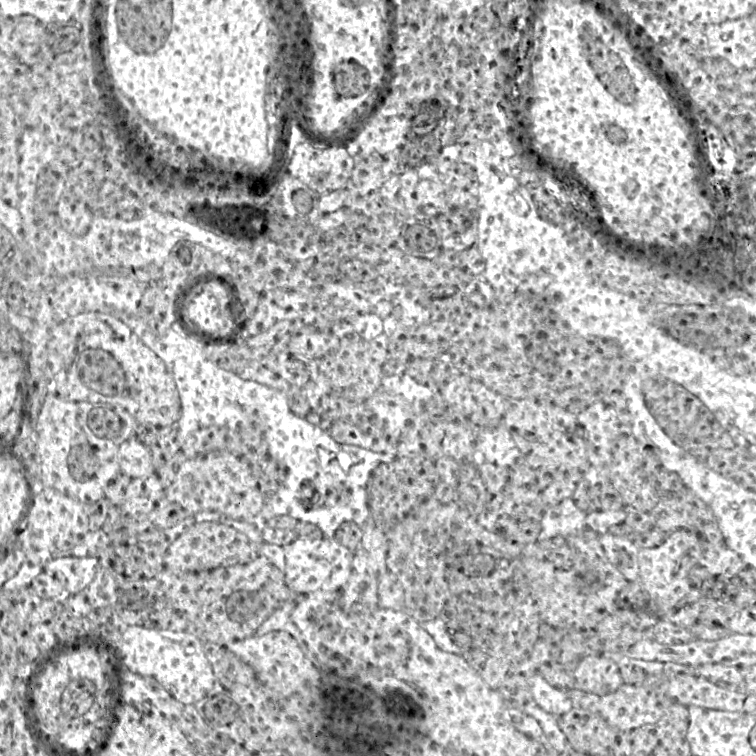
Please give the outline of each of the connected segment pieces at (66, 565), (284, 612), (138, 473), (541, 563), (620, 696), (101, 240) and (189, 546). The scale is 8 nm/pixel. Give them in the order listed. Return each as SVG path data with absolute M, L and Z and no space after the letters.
M95 556L62 557L53 559L43 566L43 570L58 579L67 595L84 592L97 571Z
M288 600L278 607L256 630L256 636L262 636L271 631L288 632L298 643L304 655L318 668L318 660L308 648L301 631L292 621L291 615L297 604L295 600Z
M135 436L125 440L119 447L121 473L131 478L139 478L156 473L151 452Z
M585 523L582 535L560 535L523 547L520 560L541 622L557 628L591 631L606 616L614 615L618 594L629 581L608 560L598 536L586 530Z
M623 683L615 692L607 695L596 695L573 689L568 692L568 696L573 707L598 713L615 729L631 732L643 725L656 724L666 713L667 709L651 693L652 691L645 689L643 686Z
M148 211L145 216L133 220L93 216L87 233L82 236L74 236L61 226L54 226L54 229L51 230L50 240L44 249L42 287L59 319L66 319L90 311L110 314L113 310L119 310L129 315L136 315L144 286L134 278L134 269L141 269L149 264L162 268L171 249L181 240L201 244L215 254L228 258L230 262L231 257L239 250L263 250L269 242L273 242L264 238L233 242L195 224L158 211Z
M202 522L180 535L169 546L164 556L164 568L173 573L198 572L246 564L259 555L259 546L244 533L220 522Z

